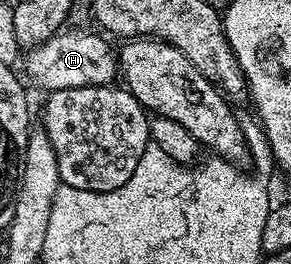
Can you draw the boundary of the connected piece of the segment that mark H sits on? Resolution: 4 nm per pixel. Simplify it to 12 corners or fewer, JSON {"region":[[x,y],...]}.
{"region":[[60,32],[26,51],[44,92],[109,86],[117,54],[102,33]]}

